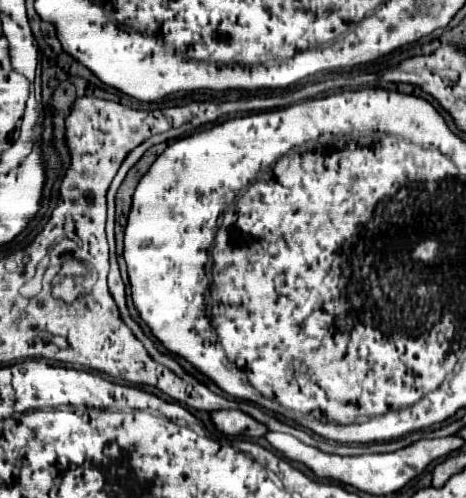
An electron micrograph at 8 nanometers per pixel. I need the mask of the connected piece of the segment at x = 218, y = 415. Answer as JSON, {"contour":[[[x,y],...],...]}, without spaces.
{"contour":[[[213,410],[209,412],[215,428],[223,434],[245,434],[251,438],[261,438],[267,428],[253,420],[249,414],[243,414],[241,410]]]}

